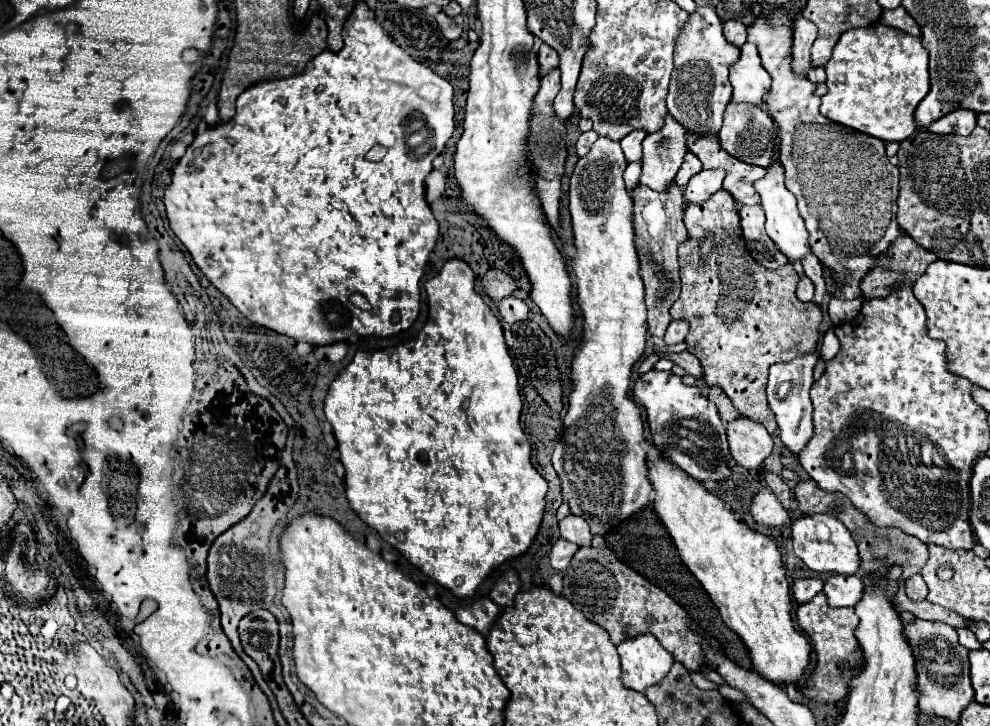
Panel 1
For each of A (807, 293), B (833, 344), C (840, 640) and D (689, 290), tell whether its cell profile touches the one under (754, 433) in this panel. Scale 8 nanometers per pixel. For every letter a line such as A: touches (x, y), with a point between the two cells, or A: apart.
A: apart
B: apart
C: apart
D: touches (758, 422)

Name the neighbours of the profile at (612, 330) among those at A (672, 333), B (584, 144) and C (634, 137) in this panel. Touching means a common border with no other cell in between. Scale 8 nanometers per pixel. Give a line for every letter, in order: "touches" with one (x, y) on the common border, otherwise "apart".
A: apart
B: touches (589, 148)
C: touches (623, 152)

